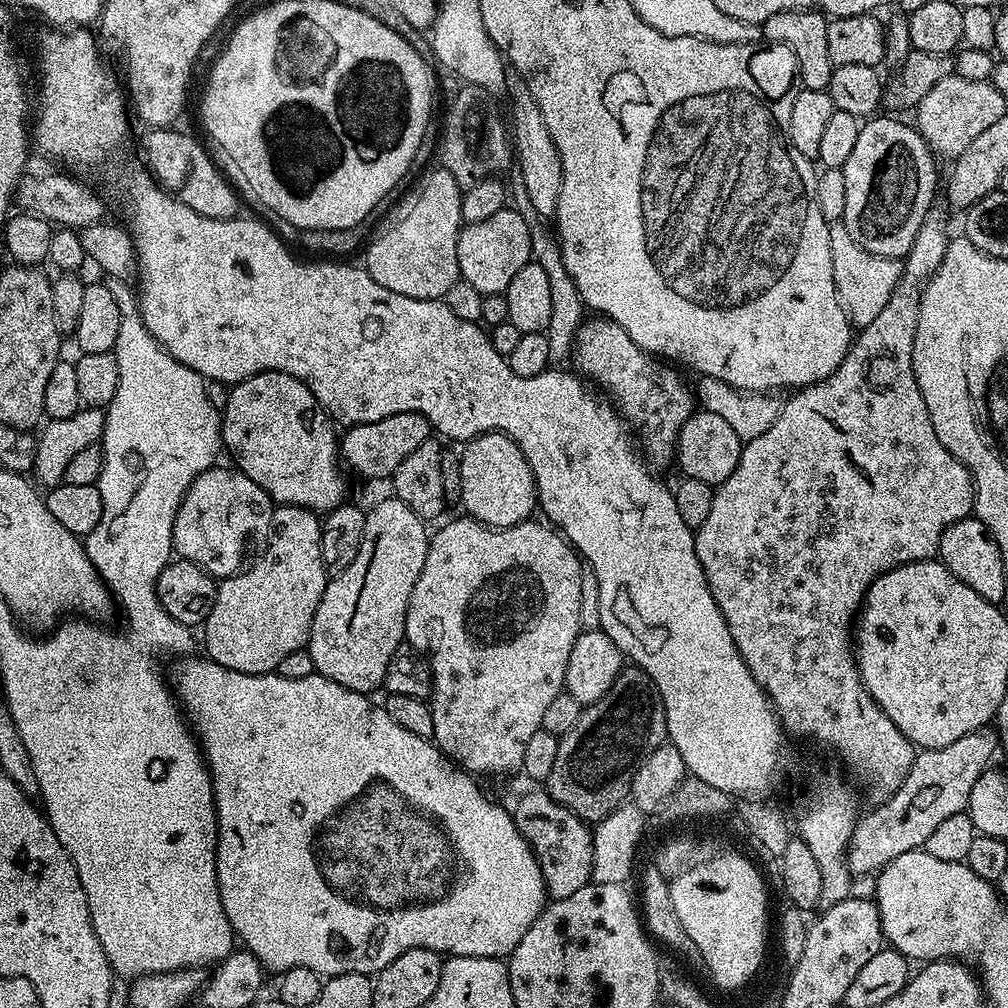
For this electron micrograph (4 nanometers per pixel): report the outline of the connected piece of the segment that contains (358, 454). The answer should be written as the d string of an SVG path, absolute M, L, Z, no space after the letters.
M403 412L390 414L390 418L382 418L378 422L369 424L353 424L348 432L339 437L338 455L345 465L348 464L360 476L368 480L387 481L393 472L398 470L402 458L406 454L418 450L422 442L430 438L430 425L422 414L417 412Z

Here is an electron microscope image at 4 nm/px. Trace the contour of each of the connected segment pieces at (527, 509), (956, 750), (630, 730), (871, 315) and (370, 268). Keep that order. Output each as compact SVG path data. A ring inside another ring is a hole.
M487 432L475 440L469 440L463 445L464 452L459 453L460 473L462 474L462 490L460 491L460 504L465 508L467 515L480 524L490 528L509 528L515 524L523 524L537 511L536 483L534 474L522 454L518 445L501 432Z
M985 726L979 732L966 734L966 738L958 738L958 742L950 742L950 746L941 748L925 748L917 751L916 758L912 762L912 769L906 774L902 786L893 796L877 803L873 812L868 812L859 817L856 828L852 831L852 841L848 843L848 871L853 877L871 877L885 868L898 854L906 854L923 849L926 838L945 818L965 811L970 802L970 794L974 790L974 782L983 772L989 771L992 755L998 752L998 737L991 727Z
M628 666L620 673L620 677L598 698L598 702L587 705L581 711L578 723L560 737L558 759L554 761L554 770L550 770L550 778L546 782L546 791L562 806L566 806L580 820L599 822L607 818L612 811L629 799L634 782L634 774L640 764L654 750L665 743L668 734L664 704L656 692L656 685L641 668Z
M836 222L828 229L830 234L830 262L834 262L834 286L848 319L857 329L870 326L890 302L894 290L900 285L904 265L895 256L879 256L854 242L843 222Z
M436 166L425 178L408 213L393 228L386 229L376 241L373 239L367 245L368 253L363 263L374 282L386 286L386 290L394 290L394 294L406 294L406 298L441 299L446 290L450 290L450 286L461 279L458 266L461 195L462 189L454 174L442 166Z

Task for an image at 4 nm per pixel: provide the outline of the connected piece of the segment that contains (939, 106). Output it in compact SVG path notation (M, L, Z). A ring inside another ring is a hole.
M955 74L942 78L926 95L920 99L914 109L914 127L920 137L928 143L933 153L940 152L947 158L955 158L988 129L993 122L998 122L1006 114L1006 102L1002 94L987 80L970 82L970 78L962 78Z

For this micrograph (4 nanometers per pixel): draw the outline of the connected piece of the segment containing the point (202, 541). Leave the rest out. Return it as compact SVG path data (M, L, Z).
M232 466L220 467L209 468L190 485L178 506L172 531L175 555L194 562L213 578L234 576L241 571L248 535L259 528L271 529L274 507L272 499L244 472Z

